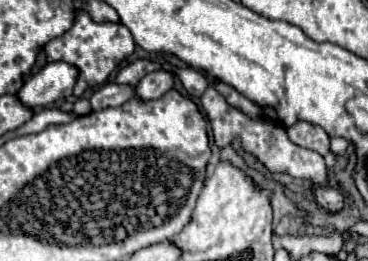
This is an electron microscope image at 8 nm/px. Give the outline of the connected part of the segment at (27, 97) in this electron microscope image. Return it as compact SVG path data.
M62 61L48 63L36 75L24 81L16 97L28 109L48 107L56 101L66 99L72 93L76 77L78 77L76 67L62 63Z

